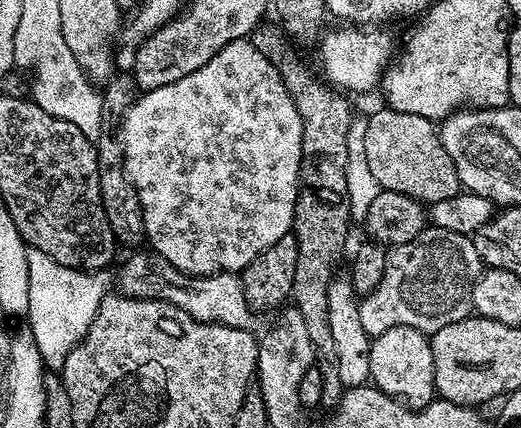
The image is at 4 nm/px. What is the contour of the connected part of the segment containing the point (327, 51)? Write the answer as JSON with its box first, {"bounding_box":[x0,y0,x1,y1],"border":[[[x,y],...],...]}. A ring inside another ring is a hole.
{"bounding_box":[320,25,395,92],"border":[[[356,25],[338,26],[338,31],[326,30],[320,36],[321,43],[321,71],[324,82],[333,89],[342,92],[369,91],[380,84],[395,55],[393,39],[385,29],[362,29]],[[329,31],[329,32],[328,32]],[[325,74],[325,75],[324,75]]]}

